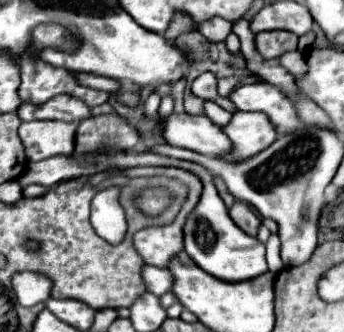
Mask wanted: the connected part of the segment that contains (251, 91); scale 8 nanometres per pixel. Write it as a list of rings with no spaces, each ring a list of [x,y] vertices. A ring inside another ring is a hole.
[[[268,82],[240,86],[230,94],[230,100],[242,112],[264,112],[270,116],[278,134],[288,134],[300,128],[300,118],[296,116],[292,102]]]

